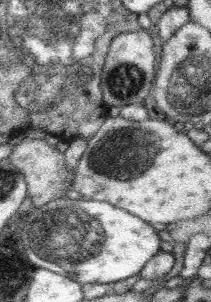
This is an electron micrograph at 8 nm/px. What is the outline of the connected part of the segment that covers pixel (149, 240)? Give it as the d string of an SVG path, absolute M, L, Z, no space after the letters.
M59 198L33 209L20 227L25 254L33 266L72 278L80 285L112 283L135 276L161 251L162 240L153 224L109 202Z

